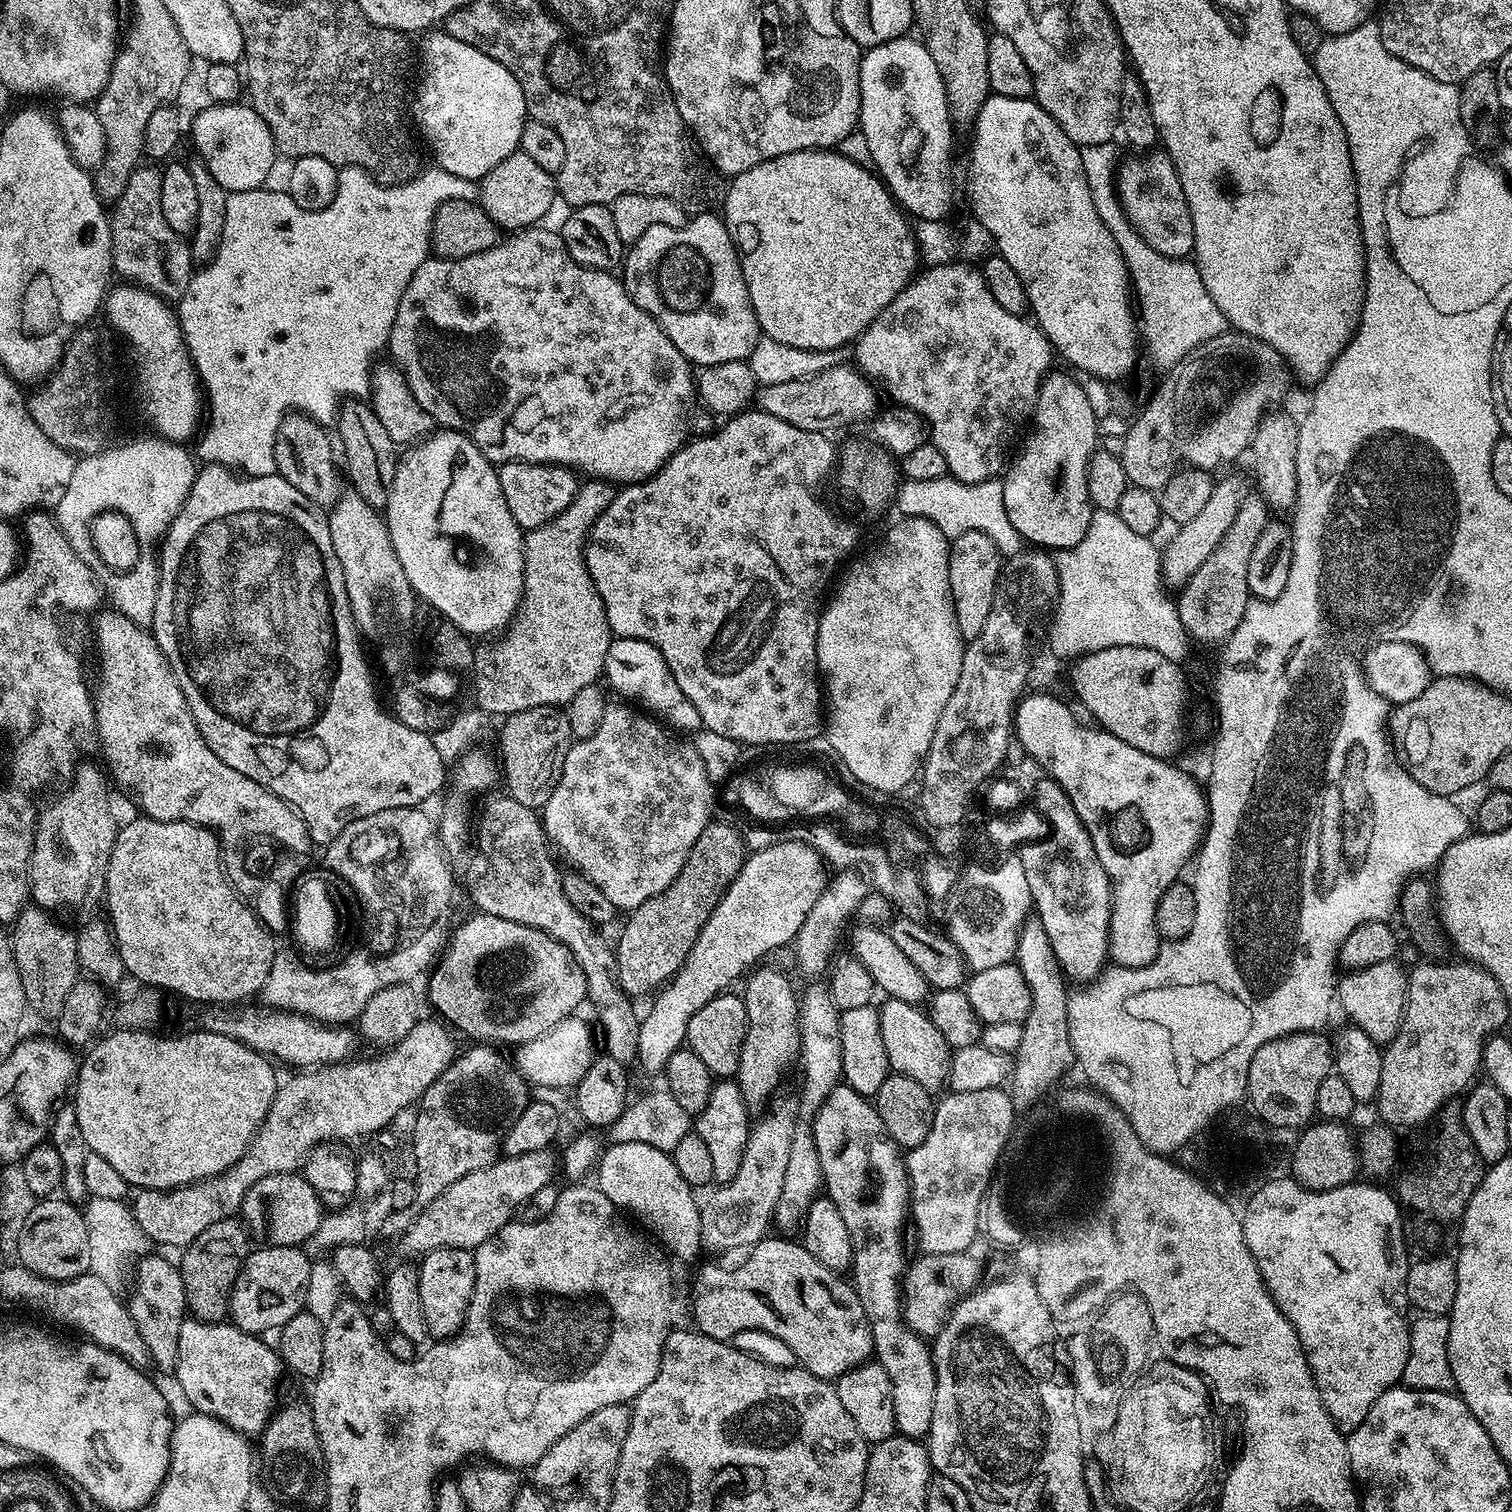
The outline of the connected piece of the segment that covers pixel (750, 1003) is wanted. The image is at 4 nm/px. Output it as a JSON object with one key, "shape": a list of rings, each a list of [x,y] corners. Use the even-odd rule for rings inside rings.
{"shape":[[[757,967],[747,977],[748,985],[742,989],[748,1029],[742,1042],[740,1065],[734,1077],[742,1090],[745,1104],[752,1110],[762,1107],[775,1094],[776,1087],[783,1082],[784,1075],[788,1072],[788,1067],[792,1063],[795,1065],[800,1058],[798,992],[792,989],[791,982],[778,969],[764,967]]]}

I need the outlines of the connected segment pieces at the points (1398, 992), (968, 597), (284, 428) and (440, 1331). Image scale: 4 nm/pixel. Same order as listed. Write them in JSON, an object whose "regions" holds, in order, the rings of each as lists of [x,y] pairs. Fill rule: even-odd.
{"regions":[[[[1395,959],[1366,966],[1358,972],[1351,971],[1338,984],[1338,1008],[1349,1016],[1351,1023],[1381,1046],[1391,1044],[1404,1021],[1404,1007],[1408,993],[1408,972],[1396,965]]],[[[967,532],[951,541],[949,554],[949,586],[954,606],[954,618],[958,622],[960,637],[965,642],[978,638],[990,606],[994,606],[994,590],[1000,577],[1002,557],[998,546],[986,534]]],[[[295,410],[285,414],[276,427],[276,441],[274,442],[274,462],[276,475],[290,482],[294,490],[306,494],[310,502],[328,510],[335,504],[341,493],[336,478],[336,460],[332,457],[332,448],[328,445],[328,436],[317,421]]],[[[439,1248],[419,1261],[422,1314],[426,1318],[429,1337],[455,1336],[463,1326],[474,1290],[475,1261],[475,1255],[466,1248]]]]}

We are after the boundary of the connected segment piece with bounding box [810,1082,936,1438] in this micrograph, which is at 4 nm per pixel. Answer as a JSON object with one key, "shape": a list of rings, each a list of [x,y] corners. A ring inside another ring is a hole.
{"shape":[[[841,1082],[834,1090],[830,1090],[830,1094],[822,1102],[815,1116],[811,1117],[810,1123],[814,1146],[818,1150],[818,1162],[822,1166],[827,1199],[832,1200],[834,1206],[838,1206],[838,1214],[842,1214],[842,1222],[846,1222],[846,1230],[850,1230],[852,1243],[850,1280],[860,1299],[863,1319],[872,1332],[875,1359],[886,1370],[892,1383],[897,1433],[913,1438],[927,1437],[932,1421],[936,1389],[932,1350],[925,1337],[909,1328],[907,1321],[904,1320],[902,1307],[902,1281],[906,1276],[904,1223],[908,1224],[910,1220],[910,1185],[905,1157],[881,1126],[875,1103],[869,1097],[855,1092],[849,1084]]]}

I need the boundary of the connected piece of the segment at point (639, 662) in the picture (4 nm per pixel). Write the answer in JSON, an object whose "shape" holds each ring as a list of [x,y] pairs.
{"shape":[[[613,639],[612,643],[608,645],[604,663],[604,676],[609,684],[607,687],[609,689],[612,687],[620,695],[617,697],[623,698],[641,709],[644,709],[647,704],[652,704],[652,710],[653,708],[680,708],[680,716],[676,716],[676,712],[672,712],[672,716],[668,716],[664,724],[673,729],[681,728],[681,730],[676,729],[681,733],[701,731],[700,715],[698,710],[694,710],[694,702],[690,702],[690,698],[686,698],[686,694],[682,694],[678,682],[668,684],[668,676],[664,676],[666,662],[658,649],[652,652],[653,649],[653,644],[645,640]]]}

